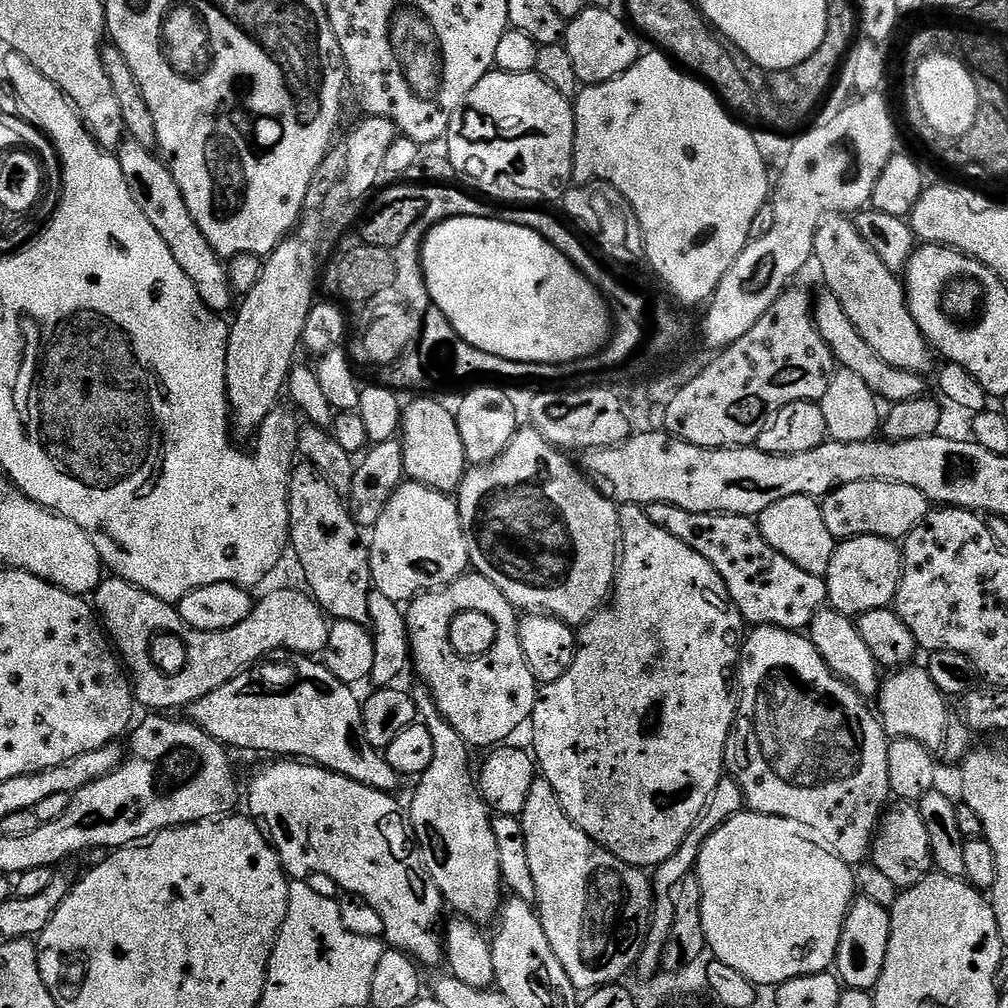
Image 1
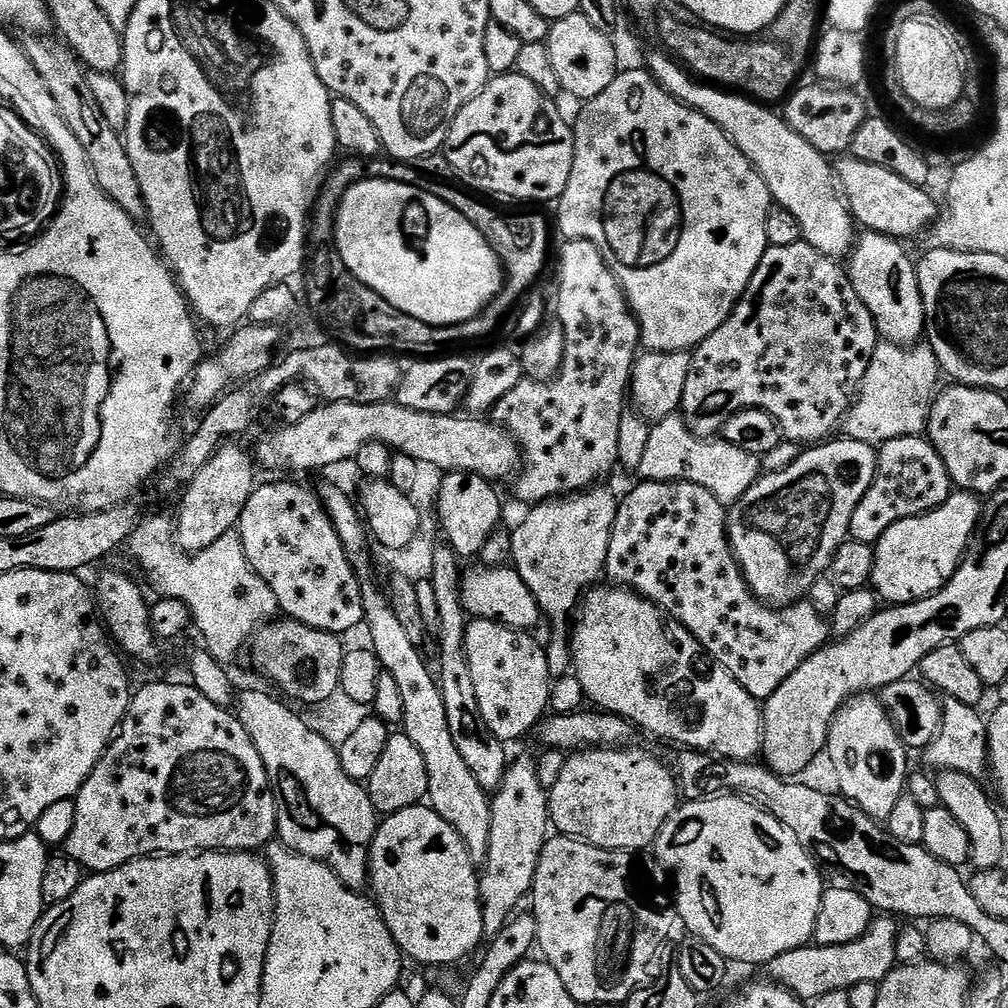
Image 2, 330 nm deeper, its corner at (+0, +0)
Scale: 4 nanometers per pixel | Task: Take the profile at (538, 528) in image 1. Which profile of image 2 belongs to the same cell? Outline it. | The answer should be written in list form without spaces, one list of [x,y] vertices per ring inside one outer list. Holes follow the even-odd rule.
[[[596,586],[585,595],[578,619],[570,632],[572,666],[578,682],[582,682],[587,703],[599,711],[612,712],[628,720],[637,729],[649,732],[660,740],[673,740],[688,750],[706,752],[721,760],[752,762],[761,755],[764,718],[761,701],[754,699],[716,660],[705,652],[703,646],[679,624],[673,616],[656,604],[643,600],[637,592],[619,586]],[[693,708],[700,721],[683,720],[680,710]]]

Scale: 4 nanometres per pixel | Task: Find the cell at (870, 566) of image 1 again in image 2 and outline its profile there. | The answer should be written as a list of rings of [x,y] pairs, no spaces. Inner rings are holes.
[[[963,490],[953,491],[952,495],[934,510],[921,516],[894,522],[874,546],[874,570],[871,587],[877,597],[889,605],[909,604],[926,598],[950,582],[958,570],[976,527],[980,525],[982,500],[979,495]]]

